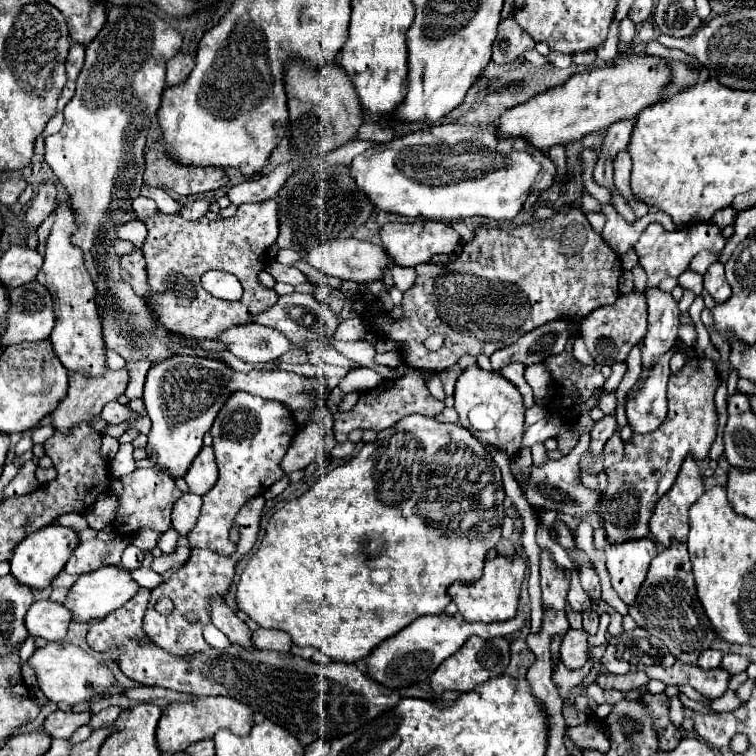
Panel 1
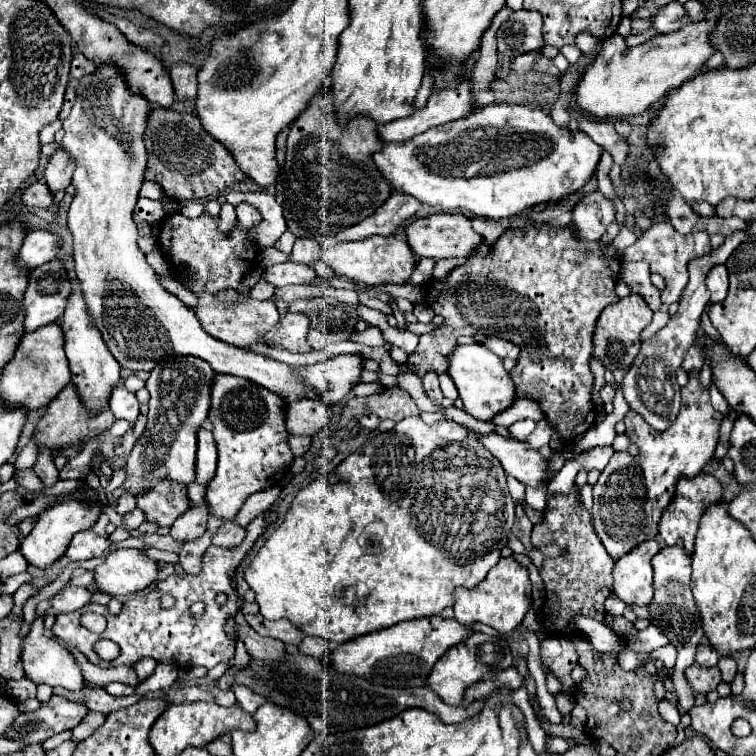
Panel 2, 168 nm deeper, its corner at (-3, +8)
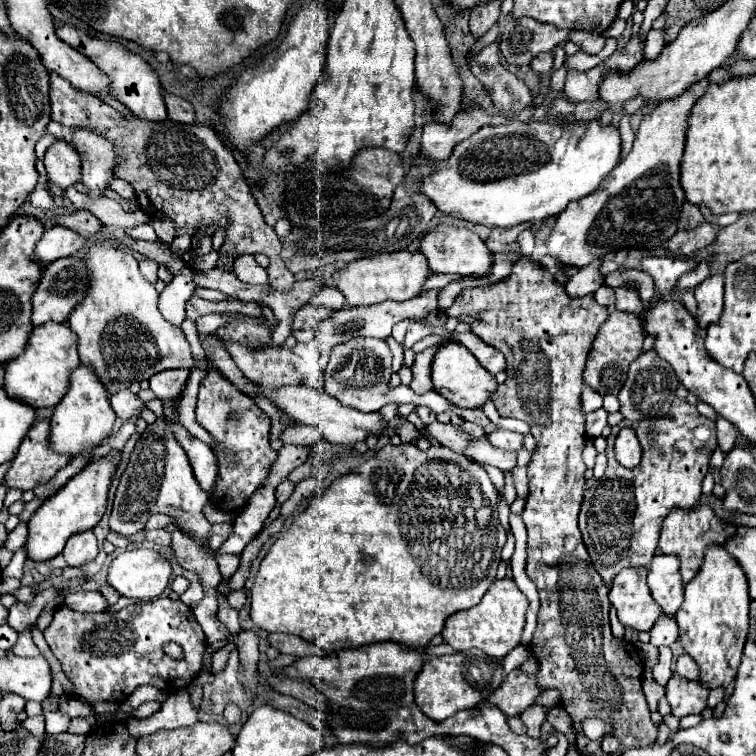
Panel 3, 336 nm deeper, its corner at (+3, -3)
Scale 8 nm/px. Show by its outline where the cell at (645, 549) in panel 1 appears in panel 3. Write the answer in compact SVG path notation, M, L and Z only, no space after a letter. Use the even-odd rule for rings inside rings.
M626 568L616 576L610 590L610 602L618 610L618 620L626 628L650 632L662 616L662 608L654 602L646 586L646 568Z

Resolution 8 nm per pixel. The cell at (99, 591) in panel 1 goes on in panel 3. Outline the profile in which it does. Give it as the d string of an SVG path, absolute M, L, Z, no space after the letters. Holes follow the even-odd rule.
M134 548L114 558L108 584L114 586L122 596L152 600L160 596L170 584L172 566L156 550Z

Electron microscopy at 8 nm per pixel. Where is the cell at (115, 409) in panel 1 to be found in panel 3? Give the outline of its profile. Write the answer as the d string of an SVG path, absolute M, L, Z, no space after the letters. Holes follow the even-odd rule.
M120 390L120 392L116 392L116 394L110 398L110 404L112 404L116 416L118 416L118 418L124 418L124 420L140 416L140 412L146 408L146 402L140 400L140 396L134 394L134 392L130 392L130 390Z

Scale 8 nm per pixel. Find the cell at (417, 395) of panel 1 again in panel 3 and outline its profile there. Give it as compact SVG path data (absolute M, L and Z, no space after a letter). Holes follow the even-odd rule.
M398 418L396 422L398 422L396 424L396 434L402 438L402 442L410 442L412 438L416 438L416 426L414 424L410 424L404 418Z

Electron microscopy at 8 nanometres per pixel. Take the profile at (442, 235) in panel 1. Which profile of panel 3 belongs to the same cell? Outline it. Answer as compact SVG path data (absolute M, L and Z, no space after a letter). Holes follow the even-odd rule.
M436 226L430 230L422 242L420 242L420 252L428 258L430 270L434 274L476 274L484 276L490 266L492 266L492 252L484 244L484 240L472 232L470 228L458 228L458 226Z

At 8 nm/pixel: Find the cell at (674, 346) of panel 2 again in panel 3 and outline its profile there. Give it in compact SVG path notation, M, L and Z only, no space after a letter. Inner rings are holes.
M654 352L640 354L628 370L628 380L624 382L624 388L618 394L620 400L620 412L626 420L650 420L652 416L664 416L668 412L672 400L676 398L678 378L674 374L674 368L658 358Z

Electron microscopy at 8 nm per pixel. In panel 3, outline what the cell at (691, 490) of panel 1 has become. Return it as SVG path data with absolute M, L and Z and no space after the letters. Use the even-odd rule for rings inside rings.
M700 504L700 508L696 508L696 512L688 512L688 516L684 516L684 512L670 512L668 520L664 520L662 524L662 532L660 532L660 550L662 554L674 554L680 560L680 574L682 574L682 582L690 582L704 560L704 550L710 544L716 546L724 546L726 540L730 536L736 534L736 528L732 524L722 524L720 518L716 518L714 510L706 504Z

